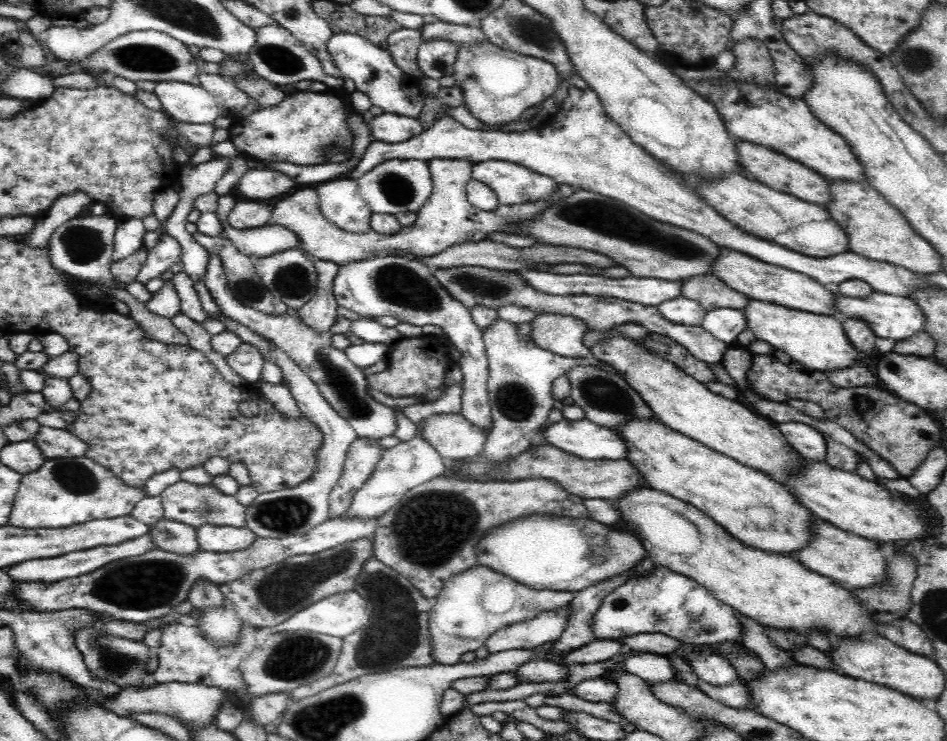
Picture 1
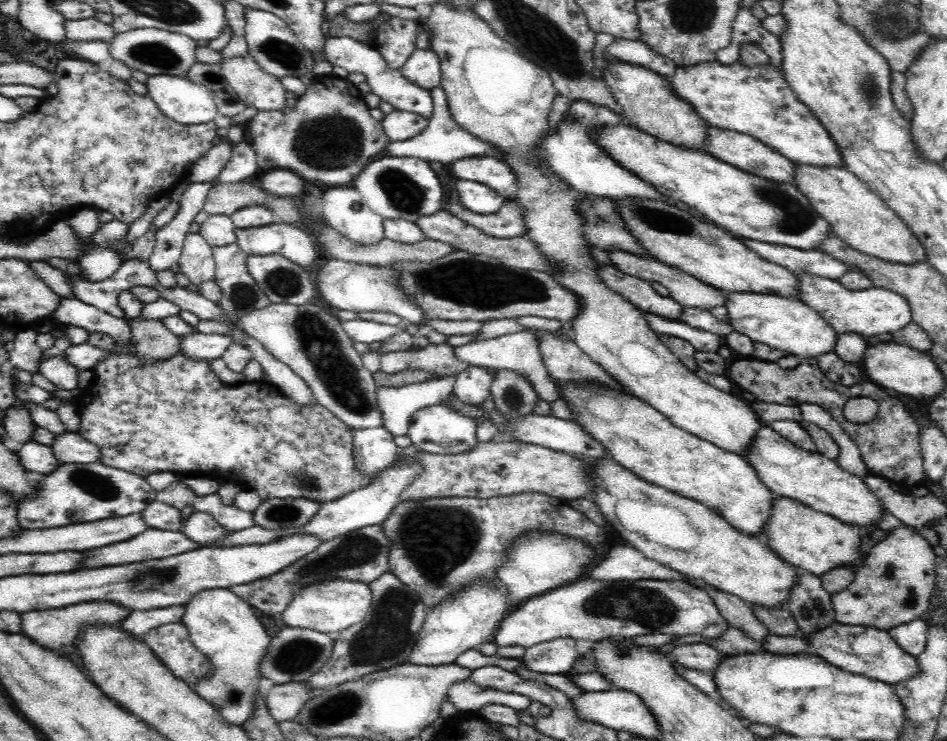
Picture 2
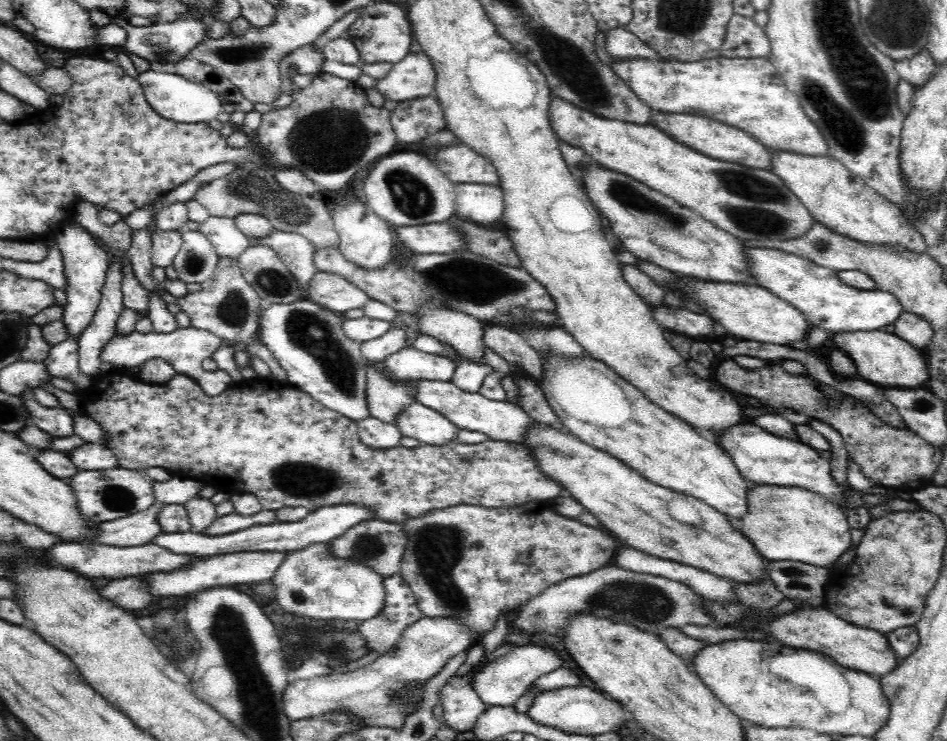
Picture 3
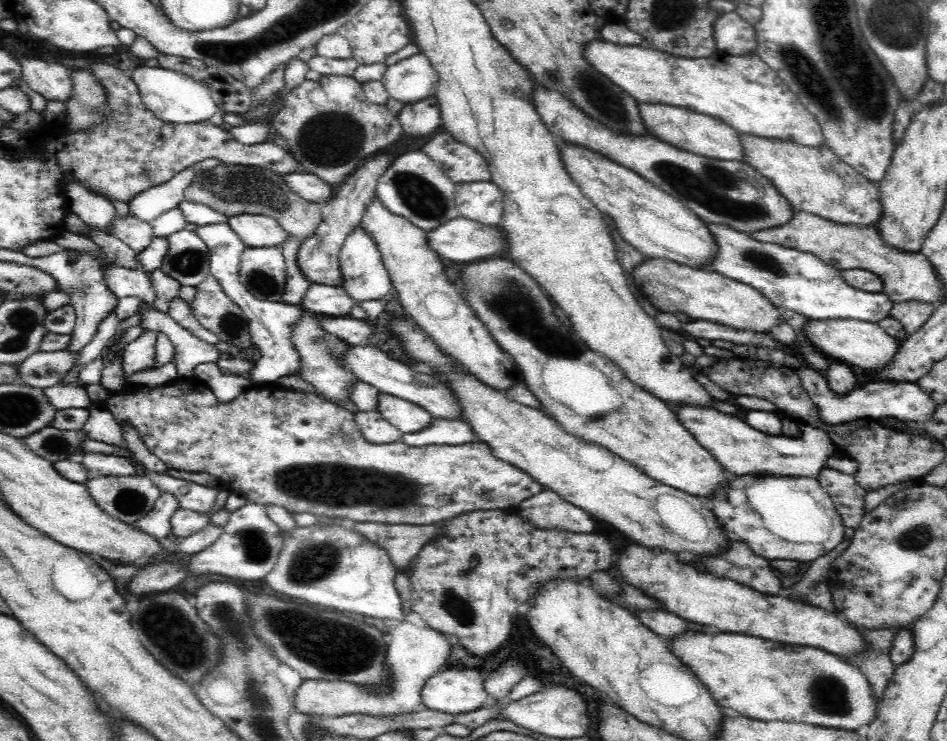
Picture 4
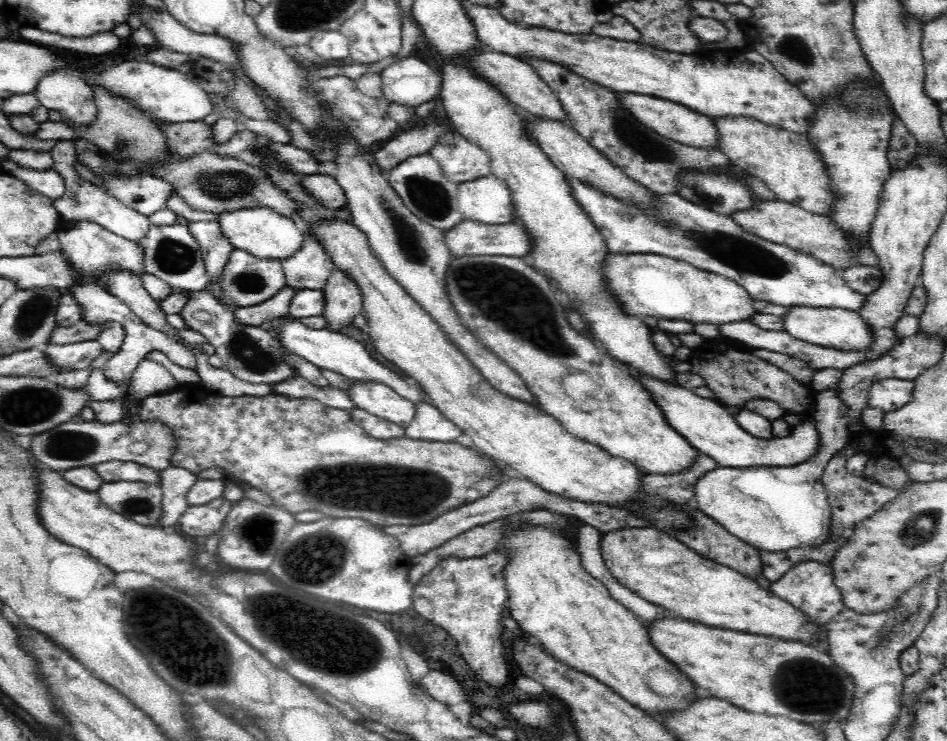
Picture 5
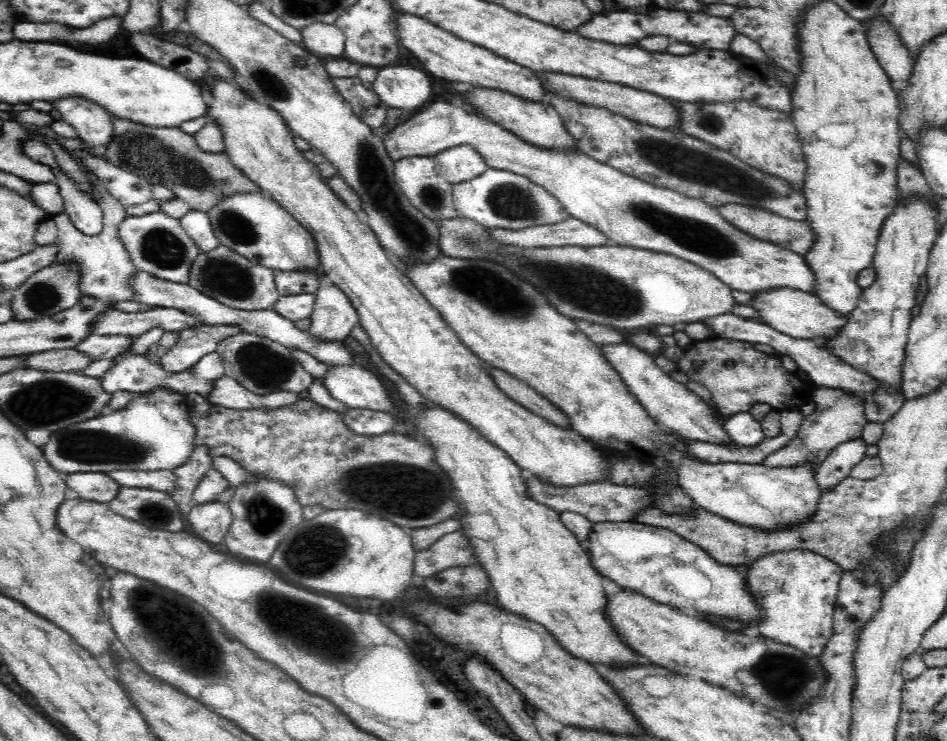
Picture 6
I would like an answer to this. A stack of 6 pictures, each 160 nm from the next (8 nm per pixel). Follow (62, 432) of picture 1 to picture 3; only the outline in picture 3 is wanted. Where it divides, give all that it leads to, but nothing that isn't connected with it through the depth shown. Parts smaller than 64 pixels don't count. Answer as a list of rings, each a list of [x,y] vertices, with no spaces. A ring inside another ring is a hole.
[[[86,443],[66,452],[66,457],[80,471],[107,470],[118,467],[116,455],[100,444]]]

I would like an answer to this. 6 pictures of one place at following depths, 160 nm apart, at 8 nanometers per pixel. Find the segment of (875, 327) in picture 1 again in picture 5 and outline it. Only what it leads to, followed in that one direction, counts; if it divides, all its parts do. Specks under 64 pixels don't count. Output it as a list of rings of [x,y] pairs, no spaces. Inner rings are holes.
[[[567,176],[566,179],[569,181],[571,192],[573,192],[573,196],[576,197],[578,205],[580,205],[580,207],[582,207],[582,211],[585,212],[585,216],[587,216],[587,218],[593,222],[595,228],[597,228],[599,233],[604,237],[608,250],[614,254],[659,254],[666,255],[674,259],[682,259],[682,261],[690,263],[692,266],[698,267],[700,270],[710,271],[711,273],[719,274],[720,276],[736,281],[740,286],[746,289],[746,292],[749,294],[749,296],[756,300],[771,302],[788,308],[793,307],[794,305],[804,305],[804,307],[820,307],[820,309],[822,307],[840,307],[842,310],[852,310],[858,313],[861,311],[861,308],[867,299],[867,295],[860,294],[859,292],[852,290],[845,283],[841,271],[834,268],[833,266],[830,266],[825,262],[814,258],[811,254],[806,254],[802,251],[791,249],[789,246],[768,242],[763,238],[754,236],[754,234],[746,232],[731,216],[726,217],[726,215],[718,215],[716,211],[709,210],[709,208],[705,208],[705,206],[697,206],[697,204],[687,202],[687,200],[683,200],[680,195],[678,195],[678,193],[658,195],[658,202],[656,202],[657,213],[656,211],[650,211],[649,213],[646,213],[646,211],[641,210],[641,208],[635,208],[635,206],[631,206],[631,204],[627,204],[627,202],[621,202],[621,200],[613,198],[612,195],[604,195],[604,193],[596,191],[592,185],[588,185],[588,183],[584,183],[584,181],[578,181],[578,179],[569,179]]]

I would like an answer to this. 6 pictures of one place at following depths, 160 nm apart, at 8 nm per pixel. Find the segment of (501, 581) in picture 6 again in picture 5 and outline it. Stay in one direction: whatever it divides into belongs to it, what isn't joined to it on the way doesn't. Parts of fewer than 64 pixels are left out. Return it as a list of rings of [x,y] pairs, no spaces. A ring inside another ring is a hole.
[[[526,527],[510,533],[498,546],[504,547],[509,556],[503,574],[513,619],[524,632],[528,632],[528,636],[550,650],[558,661],[586,675],[594,674],[595,680],[598,678],[598,682],[606,684],[628,703],[638,706],[653,718],[662,718],[666,713],[680,709],[674,708],[674,692],[678,694],[678,688],[696,690],[690,678],[651,646],[649,634],[638,622],[638,616],[610,597],[608,589],[584,570],[577,548],[564,538],[562,532],[544,527]]]

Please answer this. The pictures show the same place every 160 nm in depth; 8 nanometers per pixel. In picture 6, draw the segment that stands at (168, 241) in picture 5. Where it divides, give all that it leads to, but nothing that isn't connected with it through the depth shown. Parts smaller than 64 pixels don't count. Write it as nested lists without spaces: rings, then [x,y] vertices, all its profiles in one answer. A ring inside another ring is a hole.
[[[161,211],[137,217],[129,215],[119,224],[118,236],[138,271],[146,271],[168,282],[188,284],[192,263],[201,252],[181,221]]]

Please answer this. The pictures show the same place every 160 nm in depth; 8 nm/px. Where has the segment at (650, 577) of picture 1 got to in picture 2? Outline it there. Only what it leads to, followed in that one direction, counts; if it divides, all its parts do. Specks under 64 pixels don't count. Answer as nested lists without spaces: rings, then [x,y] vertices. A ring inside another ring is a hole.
[[[683,578],[675,581],[635,580],[614,581],[611,584],[589,580],[578,582],[536,595],[519,604],[502,619],[493,636],[499,646],[530,648],[552,639],[576,638],[601,641],[608,637],[634,638],[642,634],[669,634],[681,637],[700,635],[718,638],[728,630],[729,622],[720,614],[714,599],[706,590]]]

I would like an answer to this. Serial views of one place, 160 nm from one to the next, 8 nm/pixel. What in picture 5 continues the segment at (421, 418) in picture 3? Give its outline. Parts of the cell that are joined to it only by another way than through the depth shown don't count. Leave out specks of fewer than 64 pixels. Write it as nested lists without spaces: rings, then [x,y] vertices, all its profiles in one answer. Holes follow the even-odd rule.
[[[352,381],[353,385],[347,394],[358,409],[401,426],[402,429],[414,422],[416,406],[410,399],[402,398],[402,395],[384,383]]]

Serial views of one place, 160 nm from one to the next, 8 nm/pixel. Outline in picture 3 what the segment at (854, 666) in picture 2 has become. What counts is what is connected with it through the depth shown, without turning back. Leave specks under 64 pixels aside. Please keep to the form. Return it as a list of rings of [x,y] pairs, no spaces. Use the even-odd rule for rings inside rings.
[[[827,609],[792,611],[790,614],[764,623],[763,630],[783,645],[820,652],[830,660],[836,660],[840,666],[862,671],[879,680],[900,664],[886,635],[877,630],[846,622]]]

